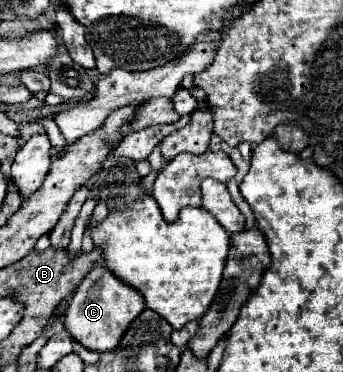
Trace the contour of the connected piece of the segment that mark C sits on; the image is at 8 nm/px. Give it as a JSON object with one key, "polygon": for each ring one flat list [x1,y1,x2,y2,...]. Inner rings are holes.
{"polygon":[[103,263,93,265,93,269,85,275,81,285,77,287,73,299,69,301,69,309,65,313,65,329,73,339,93,351,113,351,129,327,129,323,145,309,143,297,131,285,125,285,119,277,115,277,109,267]]}

